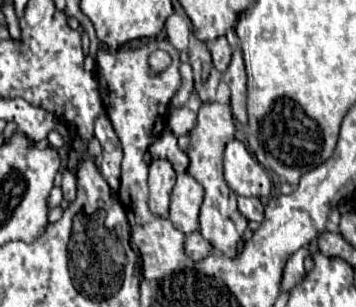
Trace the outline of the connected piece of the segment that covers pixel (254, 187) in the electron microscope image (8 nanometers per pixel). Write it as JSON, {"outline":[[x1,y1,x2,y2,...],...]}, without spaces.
{"outline":[[238,139,226,145,224,153,224,177,228,187,236,195,244,197,258,197,262,201,270,199,272,181,266,169,252,157,246,145]]}

